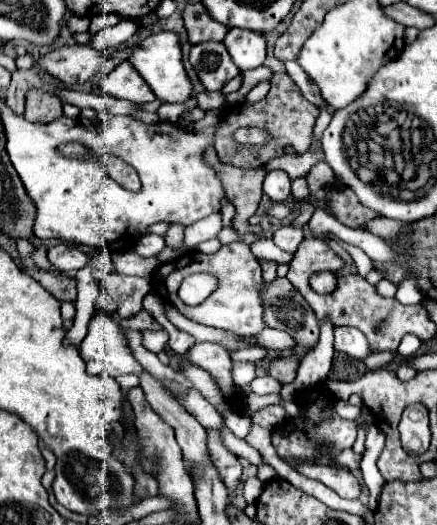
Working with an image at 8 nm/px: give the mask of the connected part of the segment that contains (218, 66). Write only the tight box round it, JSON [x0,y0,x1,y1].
[189,41,239,91]

